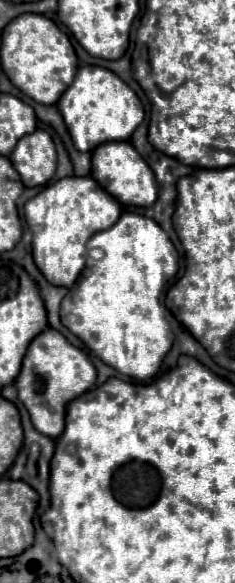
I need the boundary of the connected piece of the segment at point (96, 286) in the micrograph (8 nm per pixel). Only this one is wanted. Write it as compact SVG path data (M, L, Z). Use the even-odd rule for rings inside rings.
M123 213L113 227L95 233L87 241L87 251L85 269L61 303L63 325L71 329L91 353L119 373L141 381L155 377L165 353L173 345L173 333L161 305L161 293L165 291L167 281L178 271L178 255L171 239L153 219L137 213ZM95 249L103 251L101 259L93 257Z

